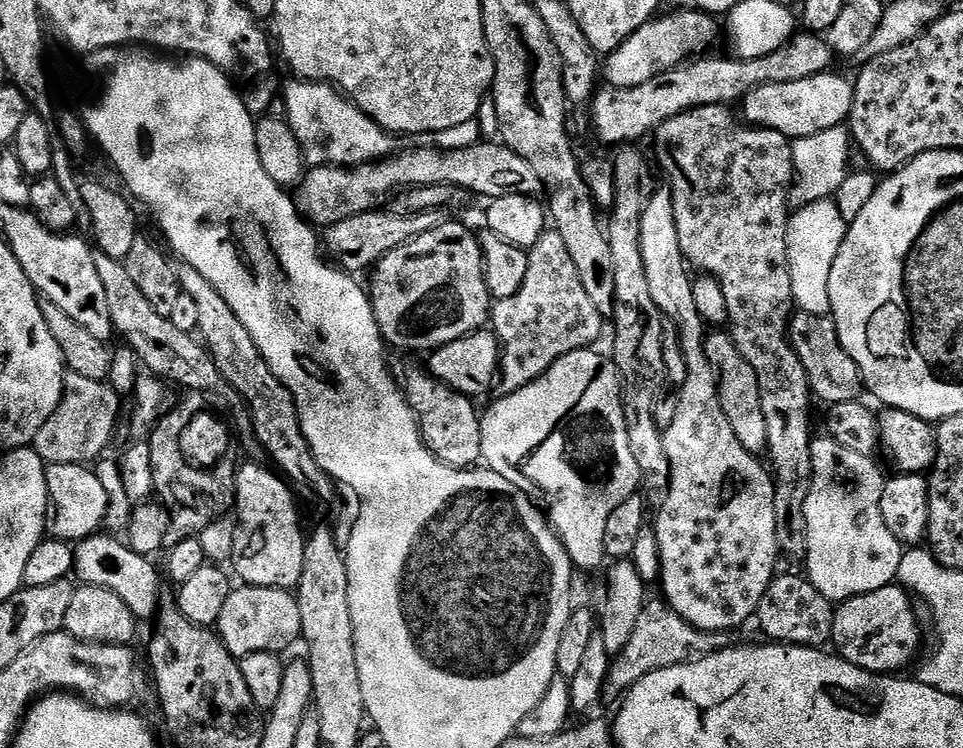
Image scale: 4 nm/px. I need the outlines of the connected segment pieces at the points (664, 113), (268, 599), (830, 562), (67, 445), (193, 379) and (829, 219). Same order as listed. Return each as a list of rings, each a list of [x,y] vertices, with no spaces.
[[[807,30],[793,35],[792,39],[779,48],[774,54],[768,54],[766,58],[756,58],[754,60],[741,60],[733,55],[716,56],[713,60],[708,58],[696,58],[691,62],[685,62],[671,72],[661,72],[650,82],[642,86],[633,88],[613,88],[604,86],[597,91],[591,101],[592,108],[592,128],[596,131],[596,136],[604,144],[616,144],[615,146],[628,146],[633,142],[640,142],[644,135],[651,133],[662,122],[674,118],[688,110],[701,108],[702,106],[718,106],[727,104],[729,106],[743,101],[744,97],[750,95],[754,90],[758,90],[767,84],[781,84],[782,82],[802,82],[802,78],[814,78],[818,74],[829,71],[833,67],[834,53],[829,46],[827,39],[823,35],[813,34]]]
[[[237,587],[226,598],[218,625],[218,635],[224,641],[226,650],[237,658],[259,652],[284,654],[295,640],[301,639],[302,614],[298,614],[295,595],[286,588]]]
[[[827,434],[817,435],[812,441],[812,484],[808,488],[808,497],[806,498],[806,534],[808,535],[808,555],[806,557],[808,572],[806,571],[806,578],[826,599],[833,602],[843,602],[855,596],[878,590],[882,586],[893,583],[898,574],[902,545],[898,538],[894,538],[894,534],[890,534],[890,530],[886,530],[886,522],[882,519],[882,490],[886,476],[885,473],[880,473],[876,462],[873,457],[866,454],[854,454],[854,450],[846,450],[846,446],[842,446],[833,436]]]
[[[68,374],[64,377],[62,402],[58,410],[46,418],[46,426],[38,430],[34,447],[49,464],[83,464],[91,465],[105,455],[104,447],[108,444],[108,431],[112,423],[120,416],[122,398],[103,380],[82,378],[82,374]]]
[[[97,251],[94,266],[98,266],[98,276],[102,278],[102,286],[106,289],[106,299],[110,302],[110,316],[115,335],[121,336],[120,340],[132,348],[139,363],[153,377],[163,378],[168,382],[177,380],[182,387],[197,388],[200,392],[220,392],[220,400],[224,403],[225,410],[232,412],[230,424],[235,435],[237,437],[240,435],[240,440],[246,447],[255,449],[258,441],[248,405],[244,403],[242,396],[224,382],[208,349],[198,346],[190,332],[178,330],[178,326],[174,326],[174,322],[169,317],[158,314],[158,310],[150,306],[146,294],[142,294],[142,289],[130,278],[123,260],[115,260],[107,256],[105,252]]]
[[[829,198],[810,202],[802,208],[796,208],[788,221],[788,265],[790,266],[790,286],[795,307],[811,316],[827,316],[830,306],[830,270],[838,250],[848,233],[849,221],[844,220],[844,212]]]

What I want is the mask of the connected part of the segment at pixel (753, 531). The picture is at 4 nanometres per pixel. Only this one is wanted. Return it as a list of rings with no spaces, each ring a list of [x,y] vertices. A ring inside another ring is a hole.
[[[668,186],[663,187],[658,189],[653,196],[651,193],[644,202],[644,217],[642,218],[643,265],[646,266],[647,281],[650,282],[650,294],[654,297],[654,306],[660,308],[661,313],[667,317],[671,327],[675,328],[677,334],[680,336],[681,352],[684,355],[684,364],[687,372],[683,384],[679,385],[678,388],[677,413],[674,416],[674,422],[670,422],[670,426],[663,429],[664,445],[666,446],[668,461],[672,467],[672,477],[668,480],[668,495],[659,507],[657,512],[660,513],[657,514],[656,522],[654,522],[657,546],[660,551],[660,576],[658,584],[664,587],[664,593],[662,593],[663,599],[678,615],[686,618],[686,622],[690,622],[690,626],[694,626],[703,632],[731,633],[733,631],[732,628],[746,623],[747,620],[751,621],[755,617],[758,606],[762,602],[762,594],[766,594],[772,577],[777,575],[778,572],[778,568],[776,568],[776,556],[779,557],[781,551],[778,534],[776,533],[776,523],[774,522],[774,490],[776,489],[776,482],[773,473],[765,465],[764,469],[756,461],[759,459],[757,459],[754,453],[746,450],[746,446],[742,446],[742,442],[738,442],[738,434],[734,434],[734,426],[730,426],[726,414],[722,414],[722,406],[718,398],[718,386],[716,385],[716,370],[710,362],[710,358],[706,358],[706,350],[704,349],[706,325],[702,314],[698,314],[696,303],[694,302],[694,286],[692,285],[694,276],[690,271],[690,265],[685,260],[682,254],[682,248],[678,242],[678,226],[674,222],[672,190]]]

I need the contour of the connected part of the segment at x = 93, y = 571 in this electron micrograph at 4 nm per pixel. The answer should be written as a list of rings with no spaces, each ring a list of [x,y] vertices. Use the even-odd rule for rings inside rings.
[[[97,534],[88,536],[75,545],[76,567],[74,576],[81,585],[89,584],[110,590],[118,594],[130,606],[130,610],[136,615],[137,621],[151,621],[157,615],[160,607],[160,593],[162,584],[162,572],[152,565],[149,557],[138,554],[127,543],[124,544],[112,534]]]

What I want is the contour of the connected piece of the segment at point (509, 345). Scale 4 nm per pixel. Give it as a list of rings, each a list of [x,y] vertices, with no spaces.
[[[545,230],[528,252],[526,282],[518,294],[495,301],[492,306],[490,331],[500,346],[499,391],[505,396],[514,394],[546,374],[558,358],[596,346],[604,324],[606,318],[586,295],[574,258],[570,258],[570,250],[562,242],[562,234]]]

